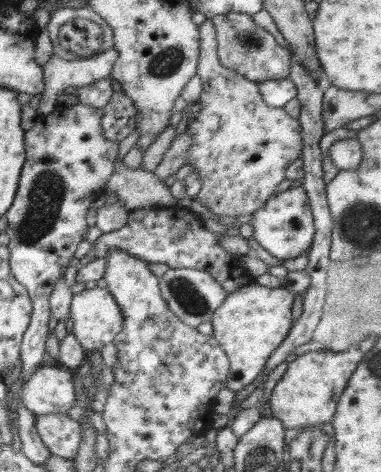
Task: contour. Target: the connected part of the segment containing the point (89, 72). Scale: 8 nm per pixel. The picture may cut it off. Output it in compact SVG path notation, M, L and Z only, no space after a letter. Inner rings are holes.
M114 47L73 61L53 54L42 66L44 90L35 110L40 115L47 115L56 104L56 94L66 90L68 86L77 86L79 89L101 78L109 78L116 59L117 50Z

